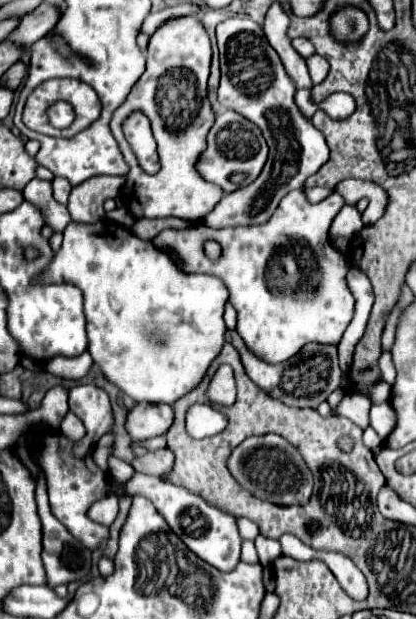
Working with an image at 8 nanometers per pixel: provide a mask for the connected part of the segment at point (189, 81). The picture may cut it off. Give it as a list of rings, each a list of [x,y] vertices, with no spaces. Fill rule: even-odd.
[[[195,17],[171,19],[161,25],[147,47],[147,69],[135,83],[125,105],[121,105],[111,121],[111,131],[131,171],[121,187],[121,199],[135,219],[179,217],[187,221],[201,221],[225,195],[221,187],[201,179],[195,163],[207,147],[207,133],[213,127],[215,111],[207,99],[207,79],[211,67],[211,43],[203,25]],[[131,111],[141,111],[153,125],[161,171],[157,175],[145,173],[129,143],[123,137],[123,121]]]

